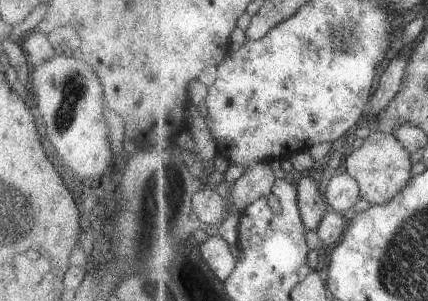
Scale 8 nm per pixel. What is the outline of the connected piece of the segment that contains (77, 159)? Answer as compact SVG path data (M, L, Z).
M57 51L52 58L46 62L41 62L40 66L30 70L30 86L36 100L36 108L44 120L44 132L46 138L50 140L52 148L56 151L61 164L68 166L72 172L84 178L94 178L98 176L104 168L108 168L110 162L110 146L106 140L106 124L104 124L104 102L102 102L103 92L98 76L92 74L92 70L86 66L82 60L66 56Z

